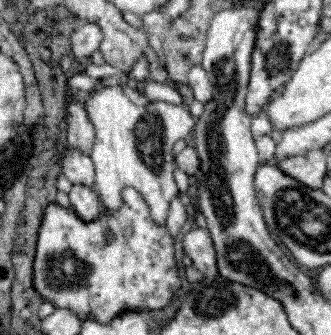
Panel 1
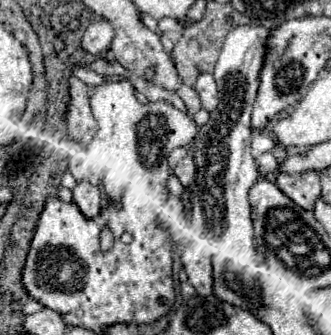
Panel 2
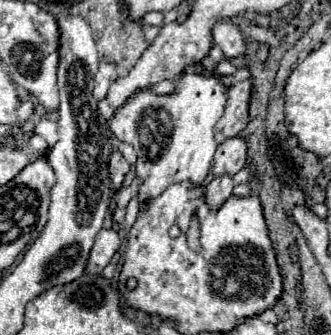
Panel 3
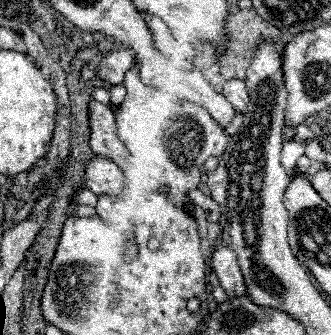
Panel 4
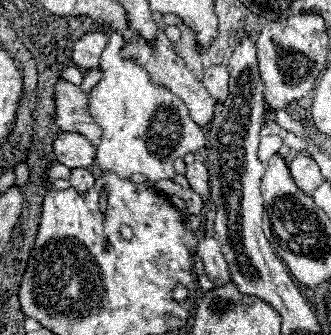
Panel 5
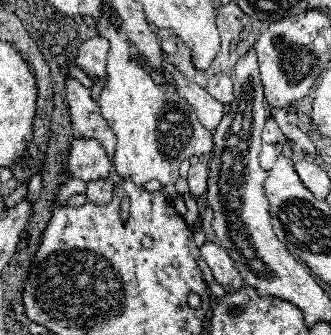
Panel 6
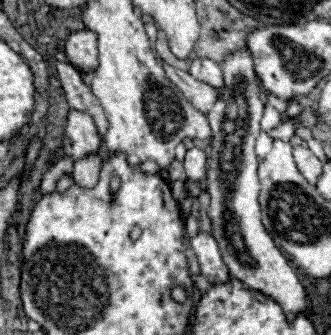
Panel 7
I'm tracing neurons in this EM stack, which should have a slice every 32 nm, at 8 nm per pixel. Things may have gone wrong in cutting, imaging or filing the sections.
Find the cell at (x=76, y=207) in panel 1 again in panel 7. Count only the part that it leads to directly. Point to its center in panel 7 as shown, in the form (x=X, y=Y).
(x=88, y=172)

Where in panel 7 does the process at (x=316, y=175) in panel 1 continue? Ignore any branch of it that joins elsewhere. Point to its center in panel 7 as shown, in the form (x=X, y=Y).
(x=308, y=164)

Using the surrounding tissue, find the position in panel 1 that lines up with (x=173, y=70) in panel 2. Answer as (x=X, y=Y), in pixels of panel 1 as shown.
(x=162, y=64)

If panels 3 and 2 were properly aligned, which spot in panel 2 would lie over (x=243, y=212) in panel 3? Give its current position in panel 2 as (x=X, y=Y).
(x=58, y=212)

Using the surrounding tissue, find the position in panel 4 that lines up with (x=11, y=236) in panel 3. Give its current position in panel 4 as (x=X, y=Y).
(x=325, y=262)

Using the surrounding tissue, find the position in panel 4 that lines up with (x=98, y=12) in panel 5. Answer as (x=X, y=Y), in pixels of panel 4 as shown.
(x=120, y=32)

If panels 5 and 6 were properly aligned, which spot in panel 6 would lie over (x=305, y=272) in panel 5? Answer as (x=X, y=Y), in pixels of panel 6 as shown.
(x=328, y=271)

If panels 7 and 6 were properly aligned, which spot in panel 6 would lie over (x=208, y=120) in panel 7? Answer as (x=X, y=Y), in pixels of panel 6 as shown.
(x=213, y=136)

